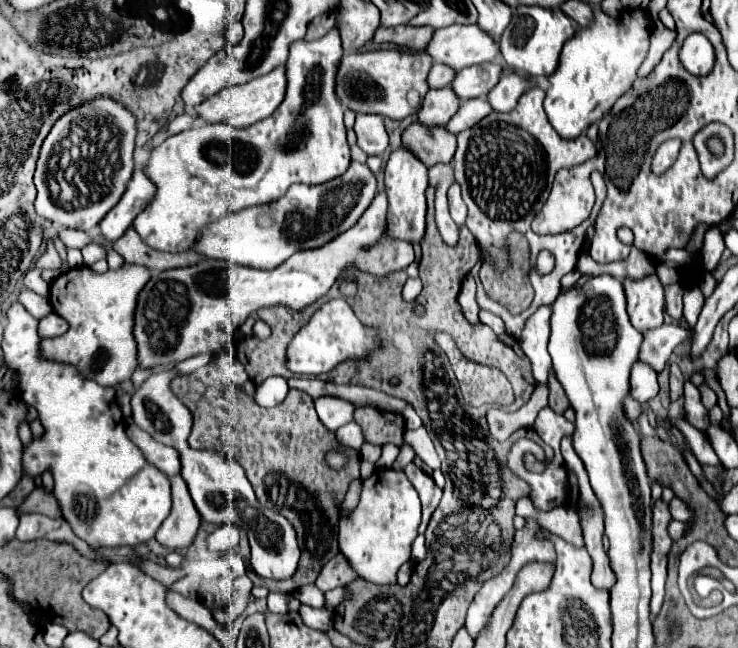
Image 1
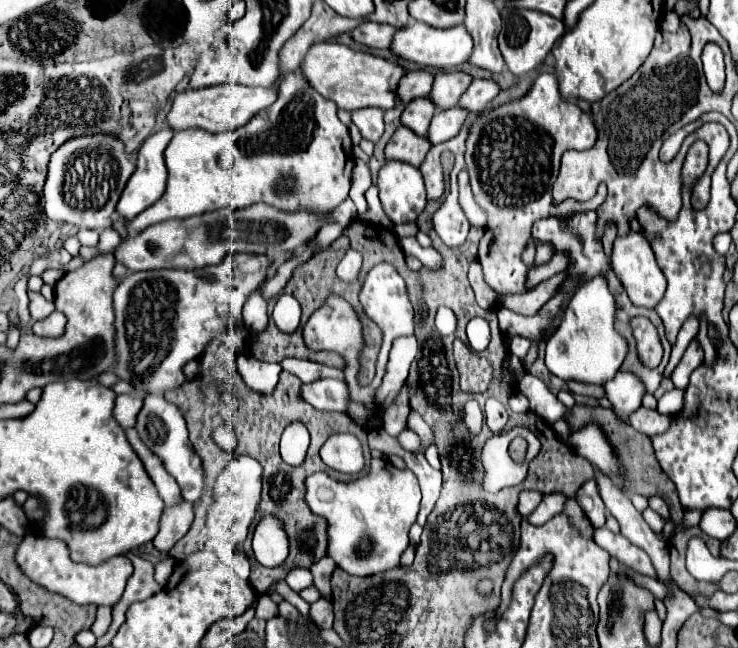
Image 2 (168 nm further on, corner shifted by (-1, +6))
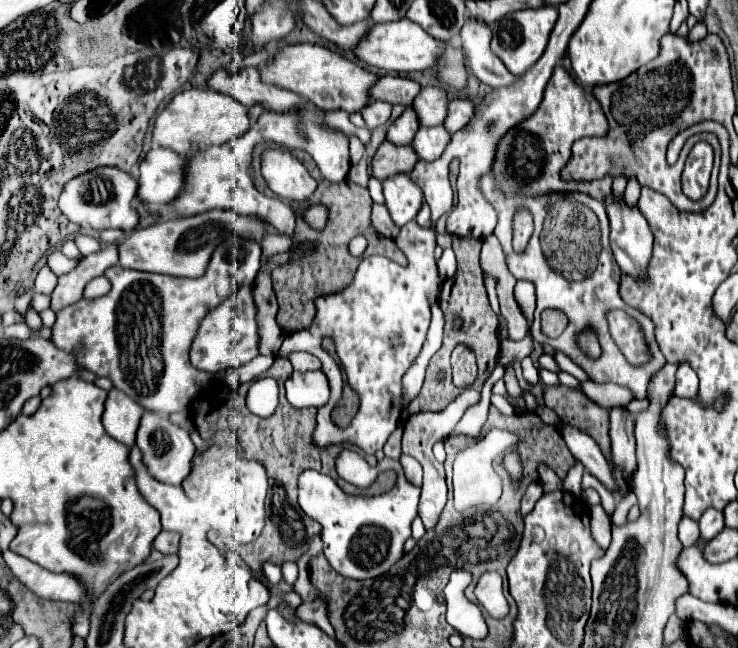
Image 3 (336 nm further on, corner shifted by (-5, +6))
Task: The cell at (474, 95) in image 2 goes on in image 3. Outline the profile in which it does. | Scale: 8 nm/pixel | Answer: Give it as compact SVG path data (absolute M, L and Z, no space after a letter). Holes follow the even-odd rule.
M465 96L465 98L453 98L449 102L449 114L447 114L447 122L445 128L449 128L449 132L457 132L461 130L475 114L475 100Z

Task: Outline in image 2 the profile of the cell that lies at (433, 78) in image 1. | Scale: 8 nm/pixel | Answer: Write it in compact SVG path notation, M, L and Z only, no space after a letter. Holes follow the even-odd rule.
M425 70L405 72L403 78L399 80L399 88L395 90L395 94L399 96L399 102L407 104L415 98L425 98L431 92L431 82L433 82L433 74Z

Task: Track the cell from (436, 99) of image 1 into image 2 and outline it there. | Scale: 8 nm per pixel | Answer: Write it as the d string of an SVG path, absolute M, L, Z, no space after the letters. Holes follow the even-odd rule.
M417 98L409 102L401 114L401 124L413 130L417 136L425 136L435 106L427 98Z

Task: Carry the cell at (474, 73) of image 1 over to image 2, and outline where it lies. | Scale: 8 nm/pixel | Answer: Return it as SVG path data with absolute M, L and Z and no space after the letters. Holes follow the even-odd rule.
M437 72L433 78L431 94L427 96L431 100L431 104L435 104L435 112L457 106L459 96L467 90L471 80L473 78L469 74L463 74L463 72L453 72L453 74Z

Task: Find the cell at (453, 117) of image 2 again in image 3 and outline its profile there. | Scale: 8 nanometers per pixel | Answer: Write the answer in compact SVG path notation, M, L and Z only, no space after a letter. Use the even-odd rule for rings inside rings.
M443 124L441 126L431 126L431 128L425 126L417 132L411 146L419 154L419 158L431 162L431 160L437 160L443 154L447 144L451 142L451 136L453 134Z

